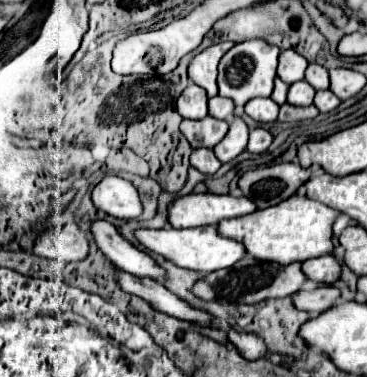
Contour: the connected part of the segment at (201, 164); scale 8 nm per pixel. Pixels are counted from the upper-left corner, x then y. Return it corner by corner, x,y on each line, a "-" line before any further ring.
197,148
191,154
191,166
197,168
199,172
203,172
205,176
213,176
221,168
221,162
217,160
217,156
215,156
213,150
209,150
209,148

